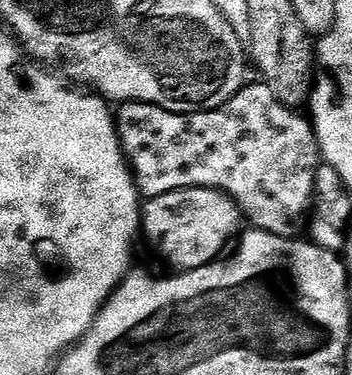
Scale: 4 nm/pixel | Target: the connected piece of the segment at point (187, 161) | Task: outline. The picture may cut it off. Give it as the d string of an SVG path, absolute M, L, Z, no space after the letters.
M257 85L243 86L239 94L232 96L232 100L220 108L191 114L172 112L151 102L121 103L116 110L118 138L139 195L148 199L184 188L222 190L236 203L253 229L269 234L293 235L294 225L301 220L305 210L311 209L314 200L316 172L320 165L318 137L314 134L313 125L305 117L302 119L297 109L276 100L272 88Z

